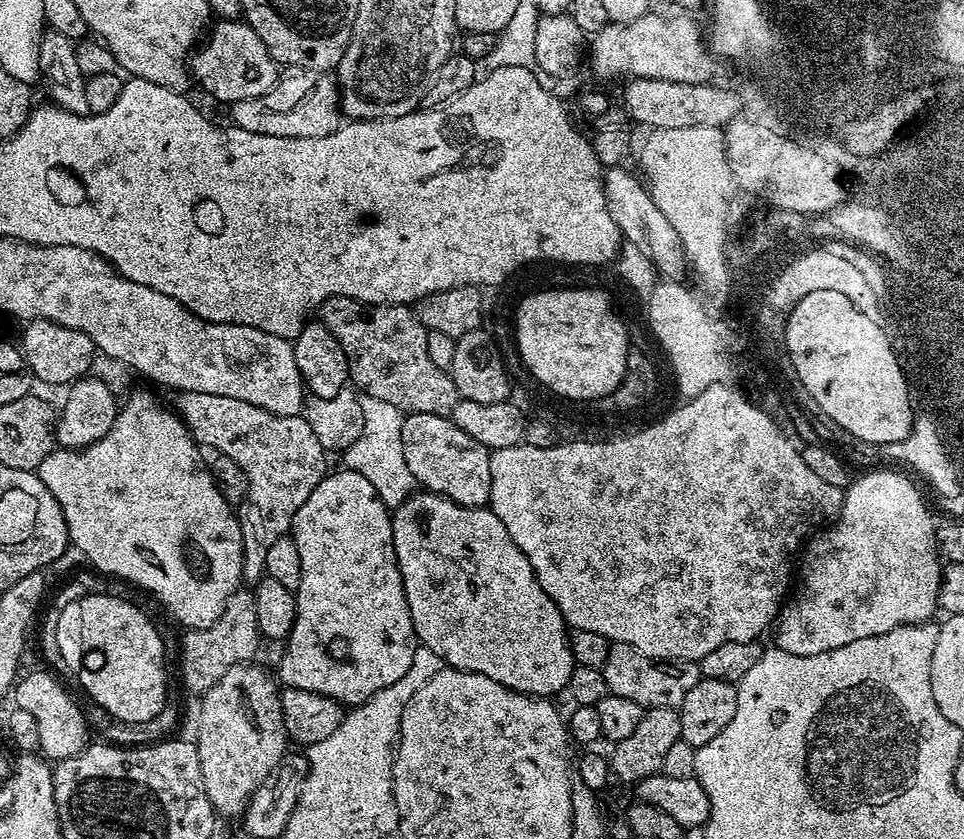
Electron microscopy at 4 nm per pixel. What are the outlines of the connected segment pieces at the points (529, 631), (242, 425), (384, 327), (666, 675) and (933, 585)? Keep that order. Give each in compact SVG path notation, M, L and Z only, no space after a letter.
M416 490L392 512L392 533L394 534L394 554L398 562L398 570L402 574L406 602L410 606L410 618L414 622L416 639L423 647L434 650L434 654L438 654L440 661L449 668L481 672L486 674L486 678L494 678L494 682L502 682L502 686L515 692L525 692L528 696L552 698L555 697L555 692L563 693L567 689L574 667L572 649L568 647L569 629L565 625L558 606L550 598L550 594L546 594L546 590L542 590L526 554L522 554L522 550L518 550L514 538L510 538L510 530L506 530L506 526L502 526L502 518L498 518L498 514L494 514L491 507L472 508L468 504L460 504L438 492Z
M181 391L177 396L175 411L192 433L192 439L205 449L216 448L212 450L219 455L234 458L246 470L248 498L240 522L244 547L242 577L255 582L265 575L264 563L270 546L291 533L302 502L323 482L330 468L329 453L324 451L303 415L275 416L258 406L250 406L250 402L222 398L222 394Z
M328 296L318 309L319 323L325 324L342 346L348 359L351 383L365 396L382 398L390 406L398 406L401 412L425 412L451 417L454 406L462 399L454 386L451 375L445 369L434 366L426 350L429 331L407 304L363 304L361 300L345 296Z
M615 642L608 645L606 662L602 671L611 695L630 698L630 702L638 702L645 710L649 708L679 709L686 694L702 678L697 661L681 660L676 663L652 660L646 654L634 650L634 646Z
M865 471L863 473L865 476L857 475L853 479L845 491L844 505L840 508L840 515L836 517L834 523L831 526L825 527L823 530L817 531L803 545L802 555L798 560L800 577L797 580L795 577L794 591L785 599L774 621L774 632L776 628L775 647L786 650L790 654L798 654L799 656L822 654L823 652L834 650L838 646L846 646L858 638L870 638L878 634L886 634L890 630L894 630L897 626L920 624L931 617L928 615L932 611L937 611L937 600L939 598L942 577L942 563L940 564L941 557L938 555L938 532L935 527L932 529L932 512L924 505L924 496L916 489L916 484L910 477L903 476L900 472L874 471Z

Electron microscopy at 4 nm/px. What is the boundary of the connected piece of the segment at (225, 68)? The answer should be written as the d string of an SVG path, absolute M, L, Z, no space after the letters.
M220 18L215 22L217 24L207 29L202 43L191 57L191 79L195 83L197 80L214 99L221 100L225 106L266 94L266 90L270 90L276 84L281 69L270 54L270 50L262 46L262 38L258 38L258 34L254 34L252 27L243 19Z

